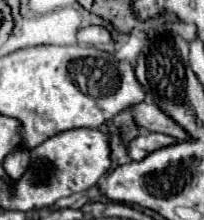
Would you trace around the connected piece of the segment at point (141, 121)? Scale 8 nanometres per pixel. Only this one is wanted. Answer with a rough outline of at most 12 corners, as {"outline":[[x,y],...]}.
{"outline":[[157,105],[129,109],[139,129],[187,141],[187,133]]}

